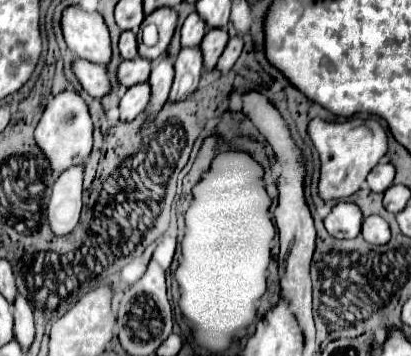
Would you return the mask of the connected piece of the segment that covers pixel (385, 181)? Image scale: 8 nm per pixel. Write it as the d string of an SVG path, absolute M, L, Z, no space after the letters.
M383 161L383 163L379 163L379 165L373 169L373 173L369 173L367 185L369 185L369 189L375 191L375 193L385 193L385 191L391 187L393 177L395 177L395 167L393 167L393 163Z

